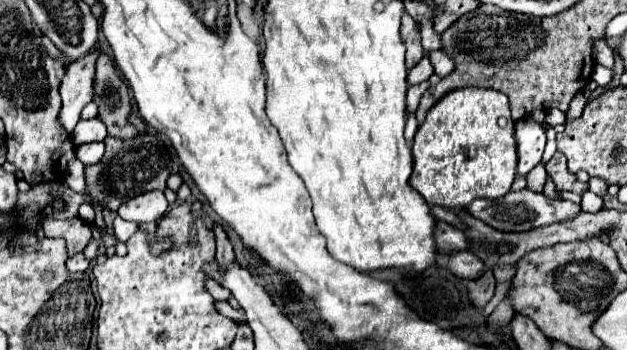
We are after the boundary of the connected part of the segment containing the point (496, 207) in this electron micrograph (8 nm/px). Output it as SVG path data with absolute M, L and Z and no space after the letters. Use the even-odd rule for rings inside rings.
M531 189L509 191L501 199L477 199L467 209L469 209L469 213L473 213L477 219L491 225L493 229L509 231L509 233L523 233L523 231L533 231L533 229L545 227L545 225L565 223L579 215L577 203L563 201L563 199L551 199L551 197L545 197L543 193L535 193Z

